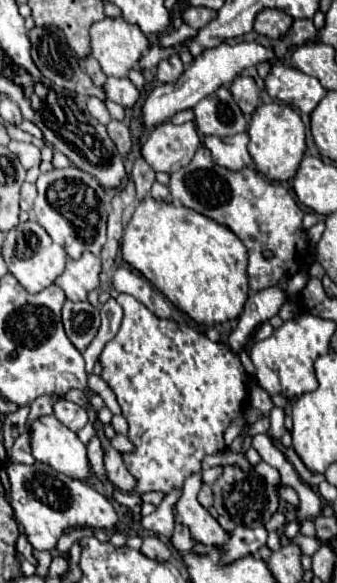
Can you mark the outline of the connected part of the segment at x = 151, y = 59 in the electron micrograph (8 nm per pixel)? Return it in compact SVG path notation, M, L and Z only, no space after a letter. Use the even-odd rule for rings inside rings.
M152 46L140 60L140 68L156 68L156 64L162 60L162 58L168 58L172 54L178 52L178 46L174 48L160 48L160 46Z

